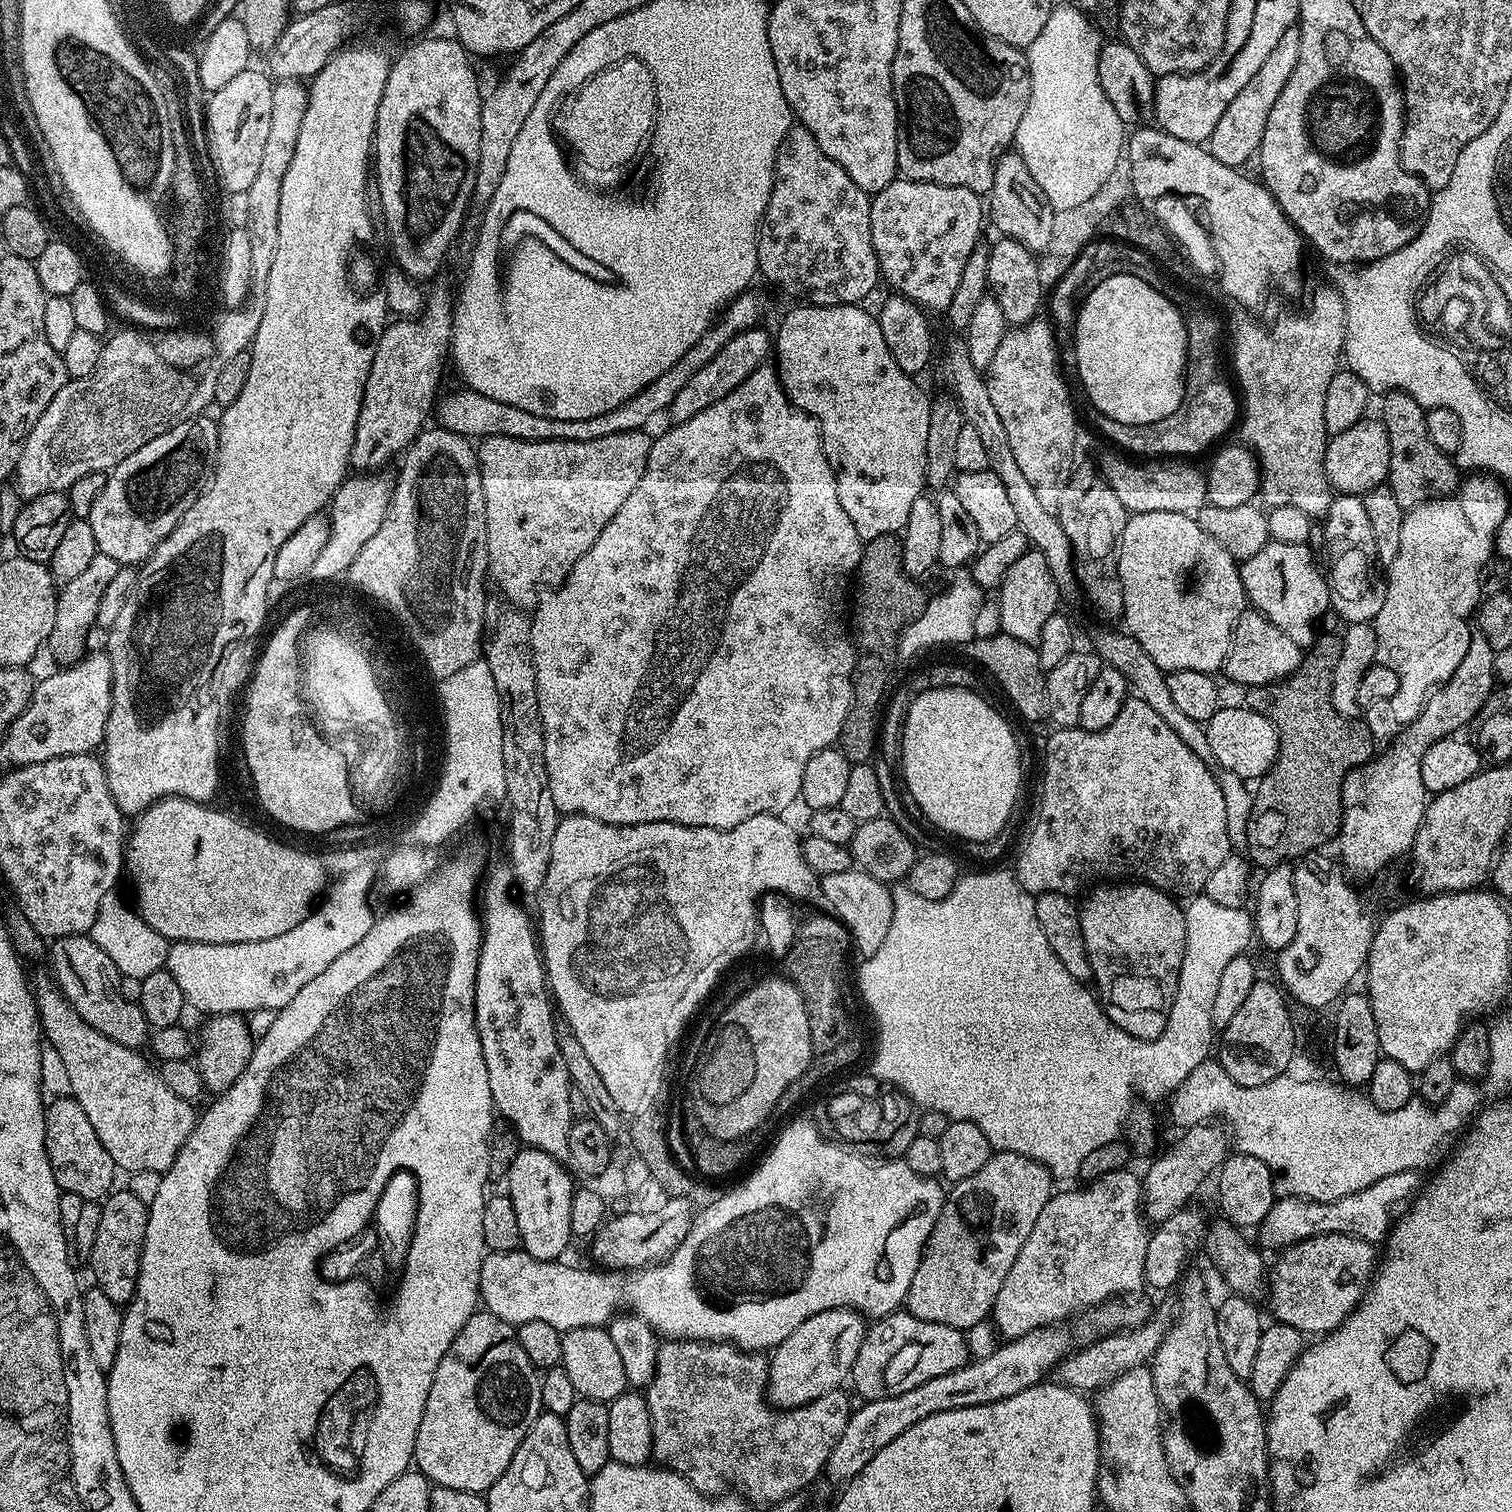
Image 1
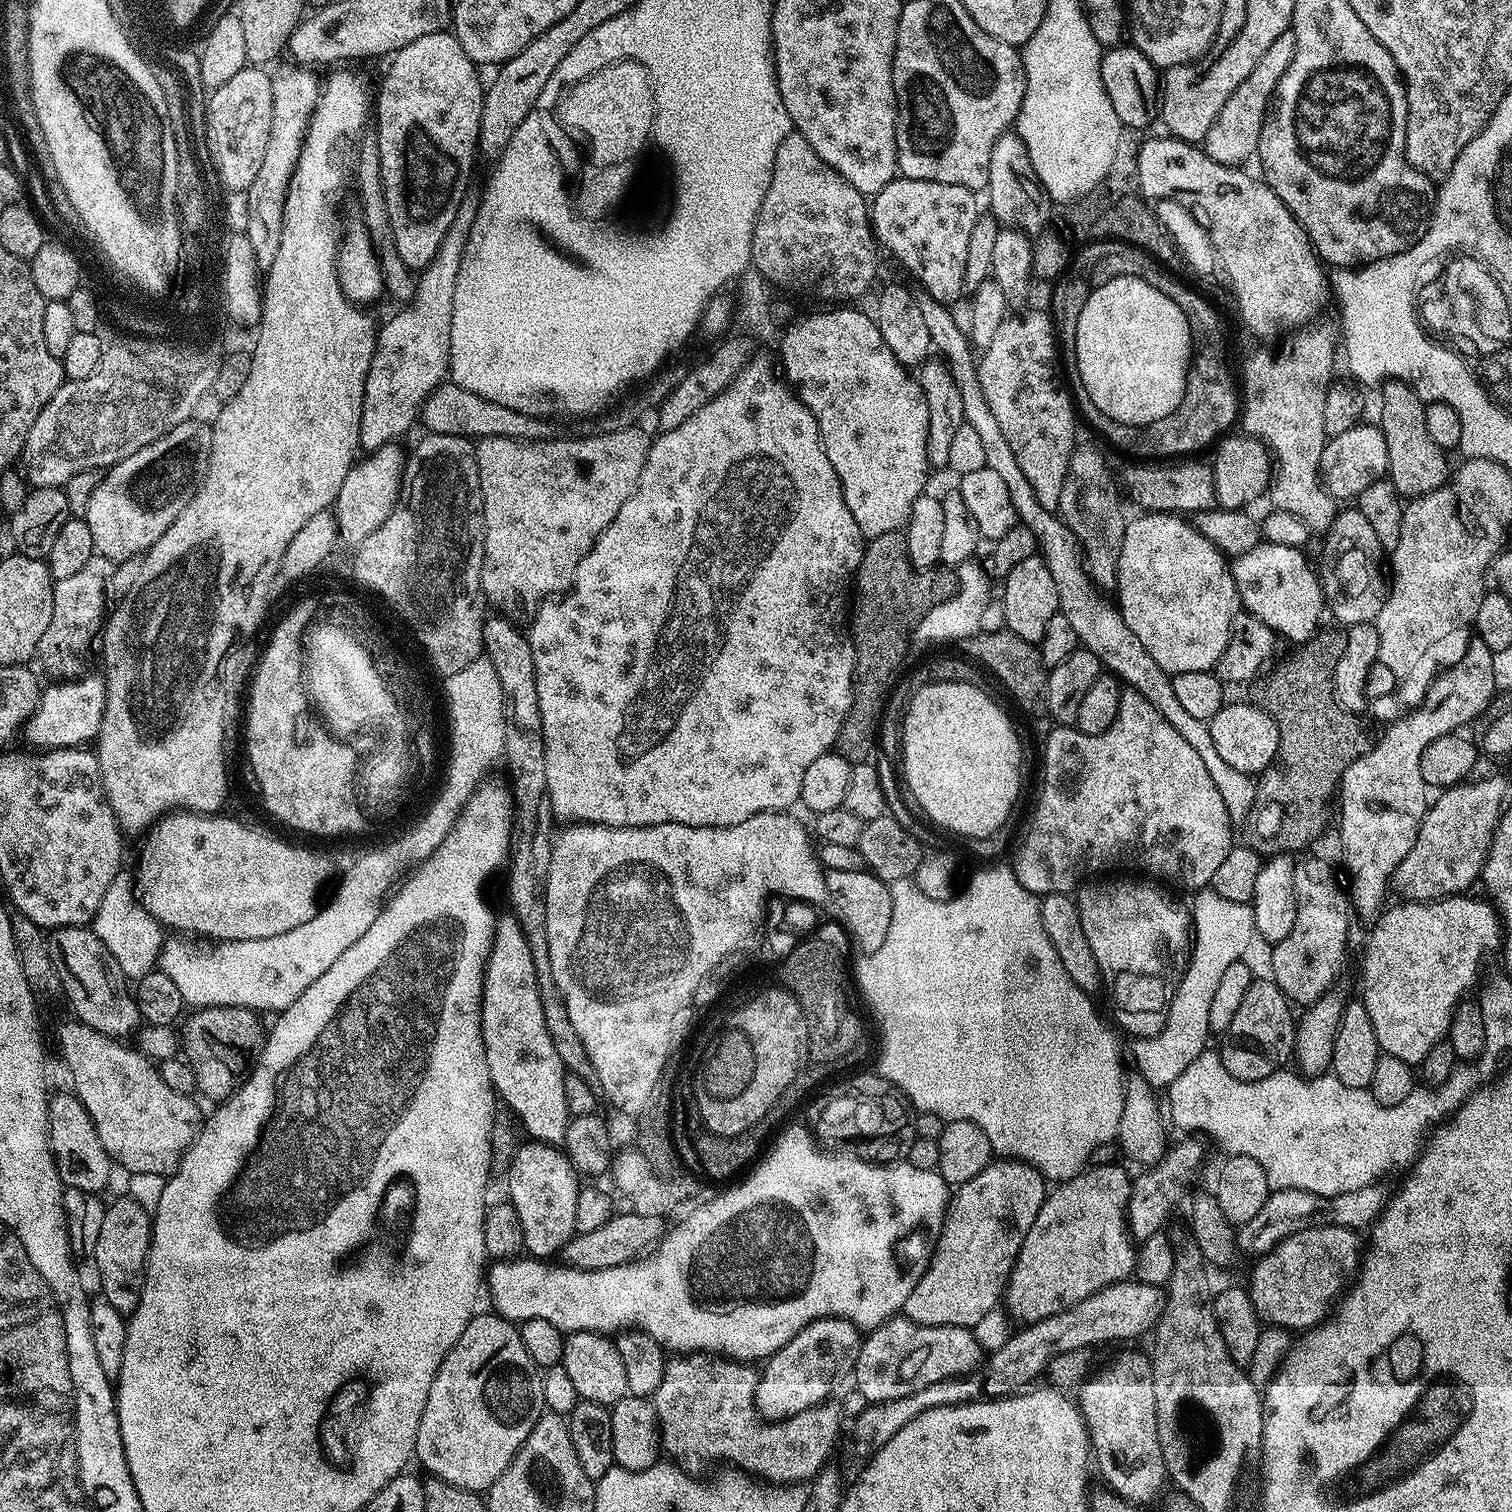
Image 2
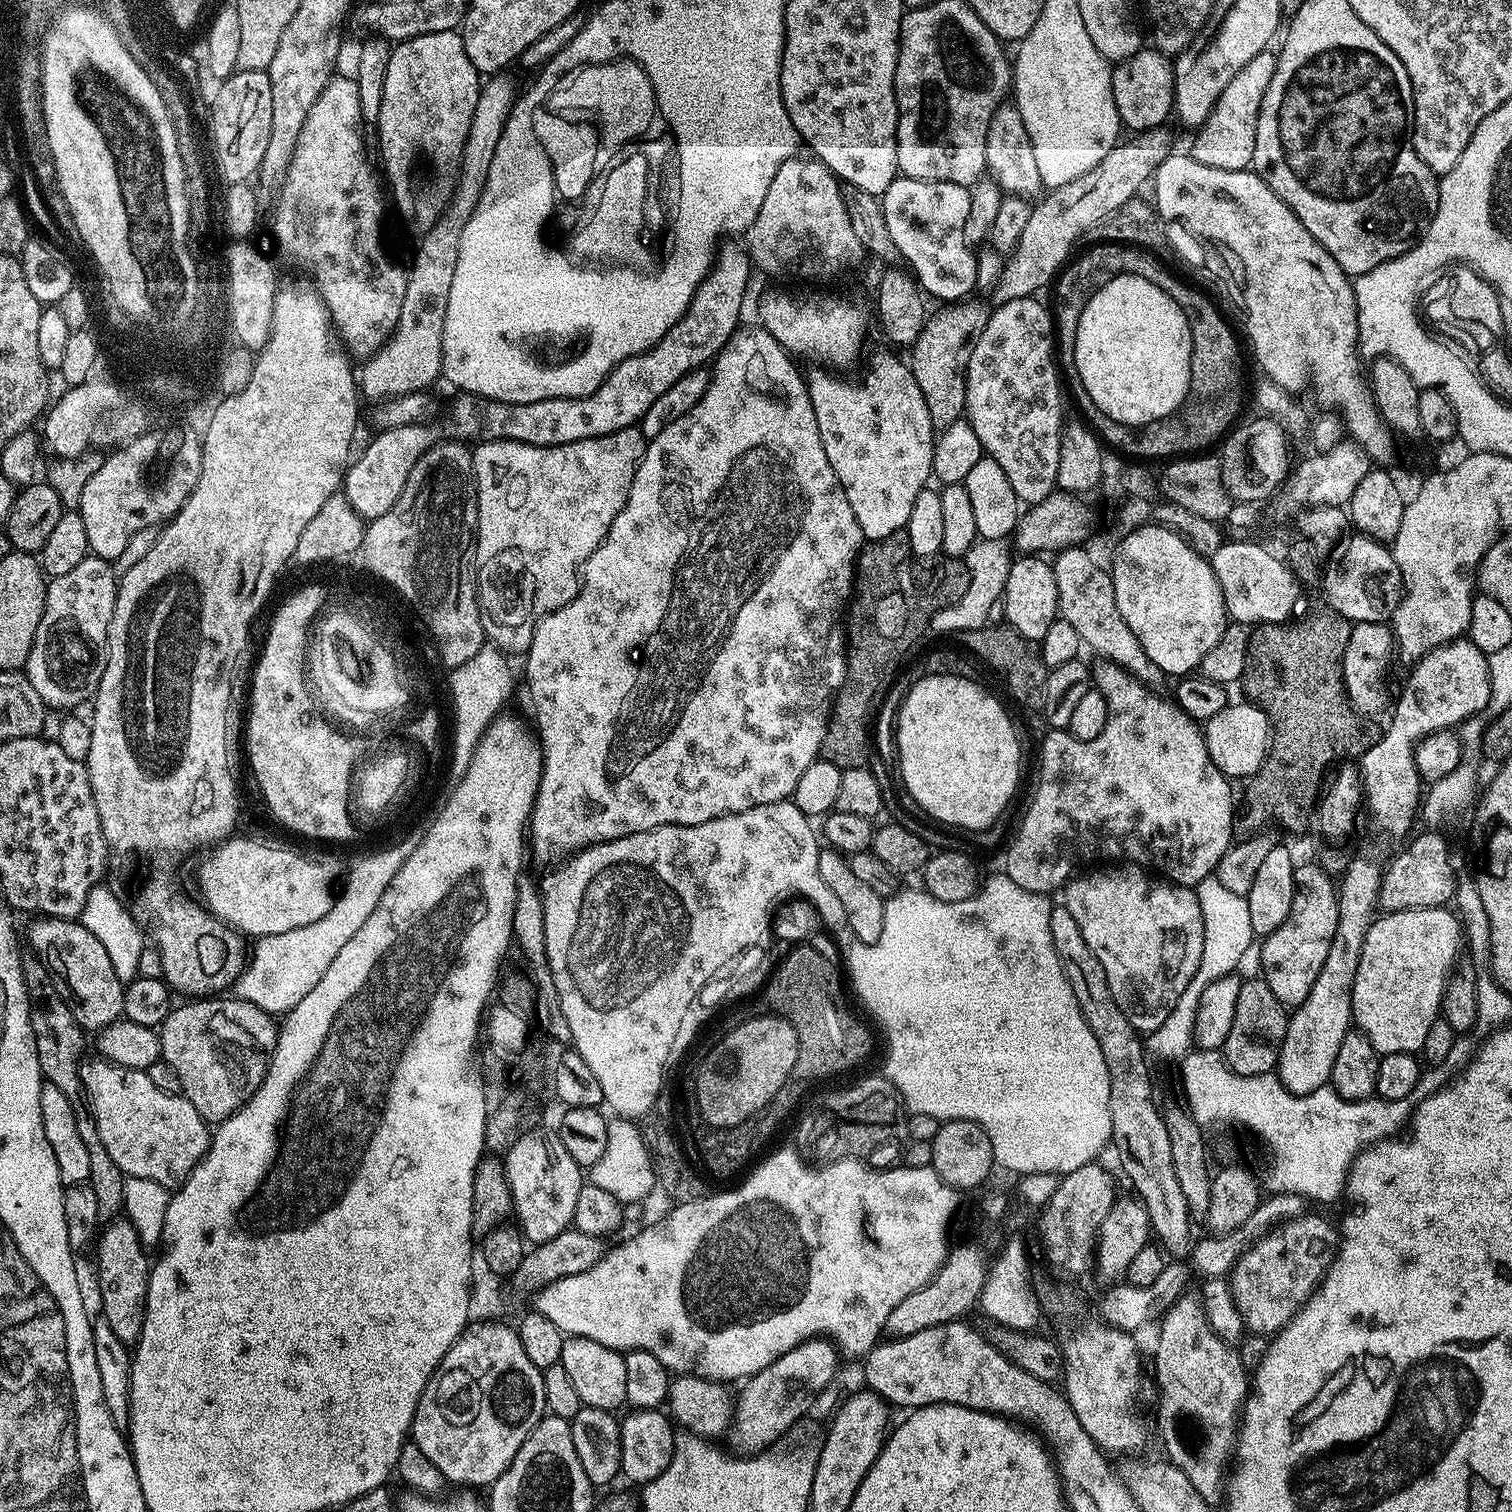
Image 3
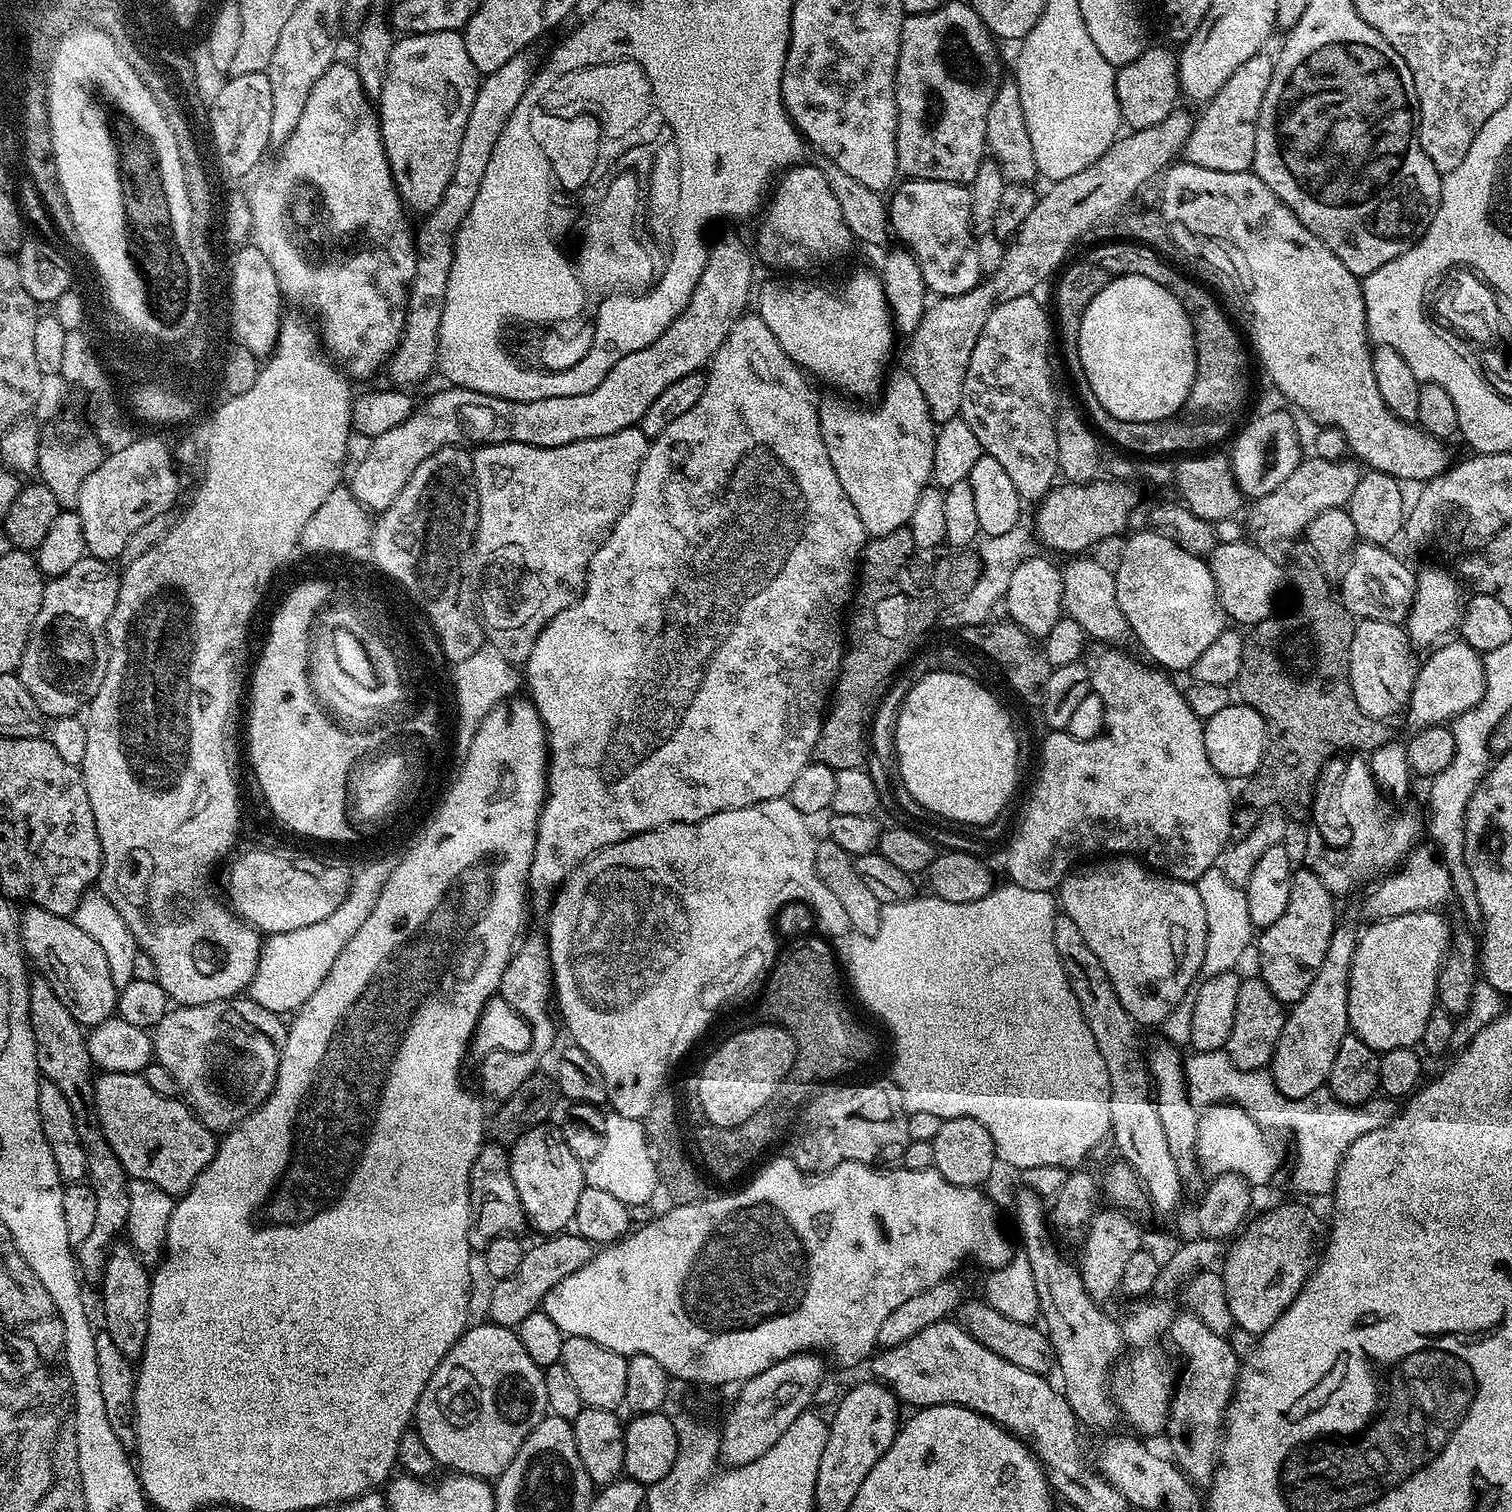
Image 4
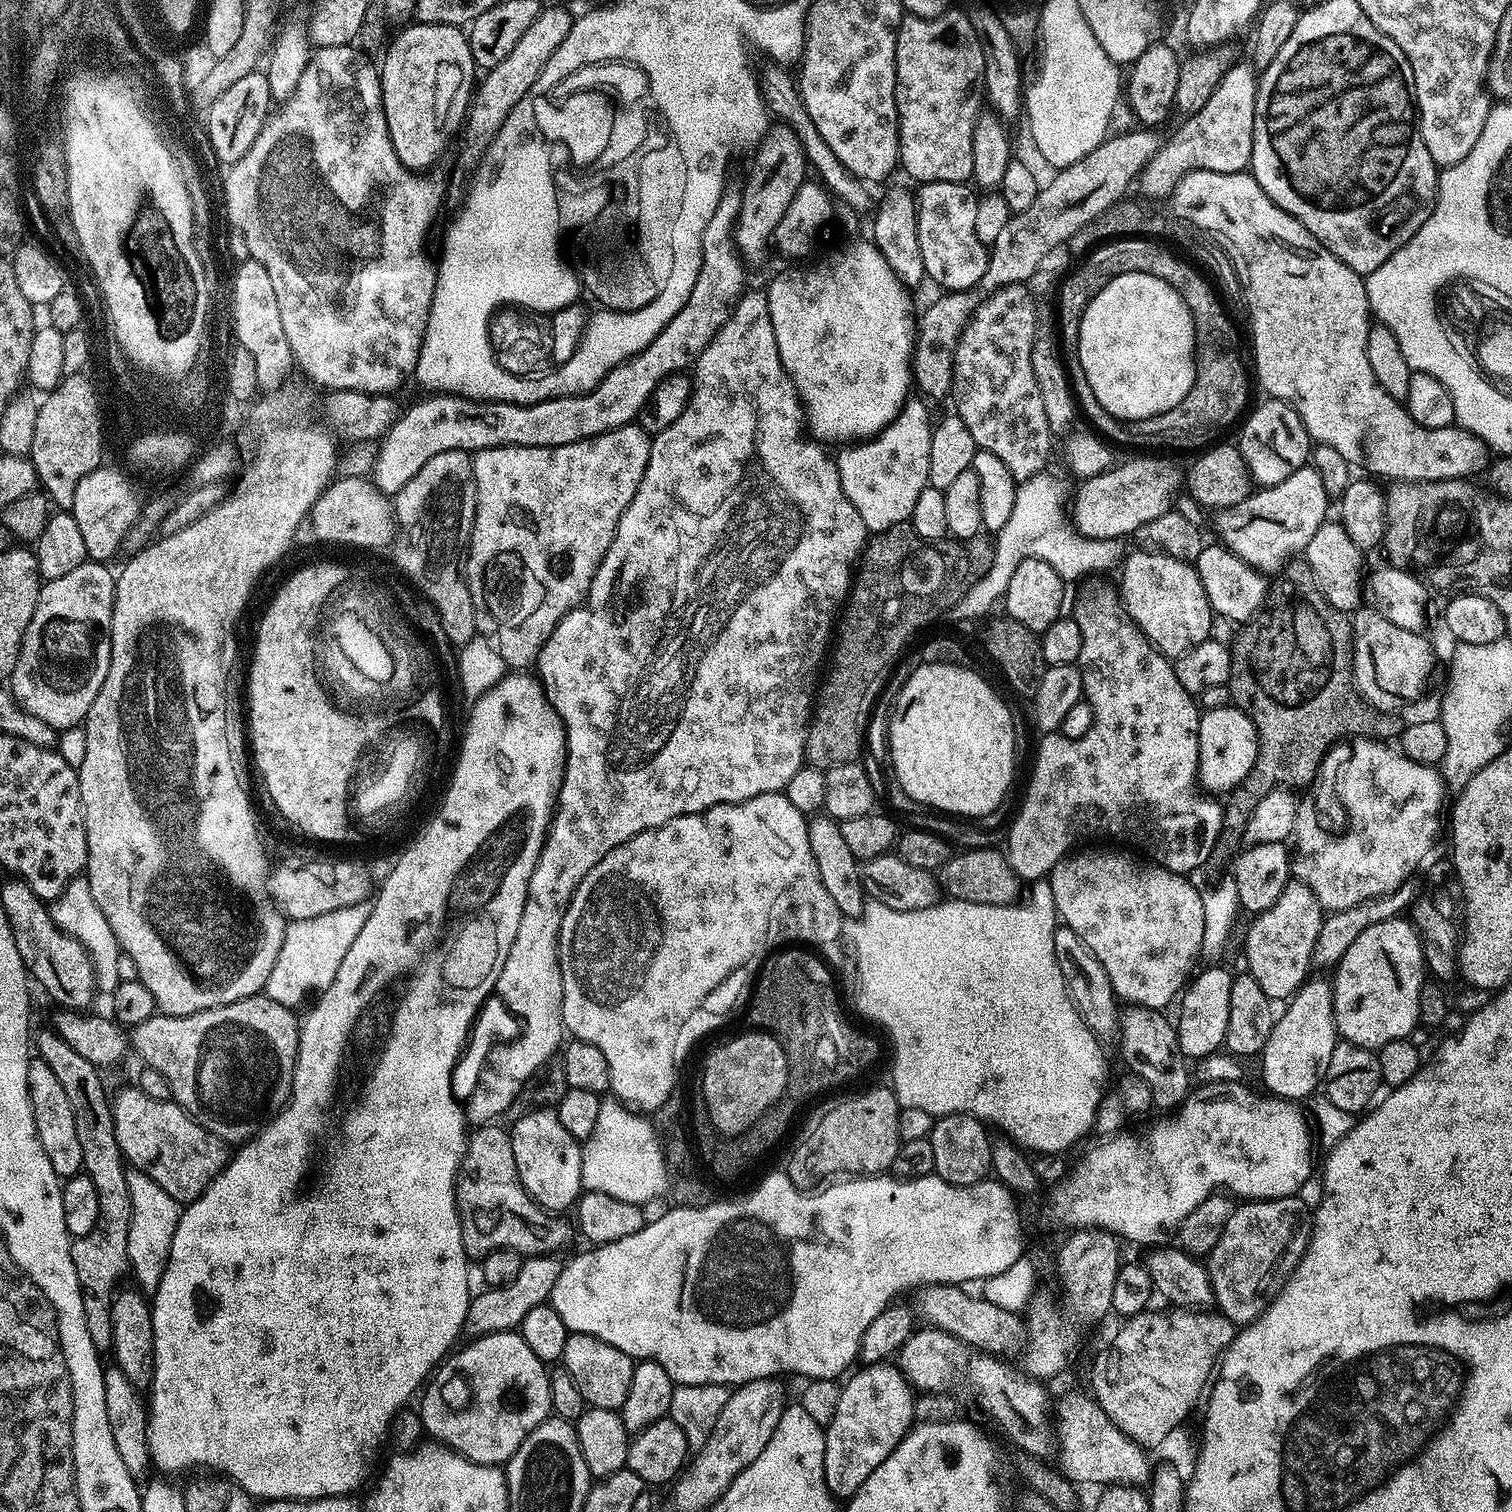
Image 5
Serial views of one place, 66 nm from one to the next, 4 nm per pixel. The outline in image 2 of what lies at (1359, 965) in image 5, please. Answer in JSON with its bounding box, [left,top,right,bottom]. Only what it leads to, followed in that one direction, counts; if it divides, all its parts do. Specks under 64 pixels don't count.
[1362,894,1502,1066]

